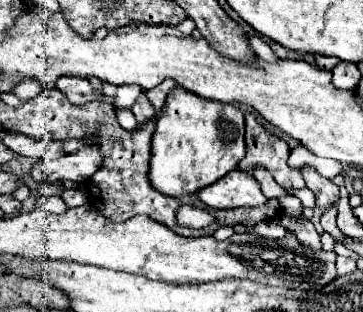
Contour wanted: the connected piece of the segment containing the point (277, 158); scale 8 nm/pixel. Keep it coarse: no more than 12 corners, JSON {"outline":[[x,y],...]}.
{"outline":[[246,113],[242,171],[264,167],[284,189],[304,189],[286,141]]}

